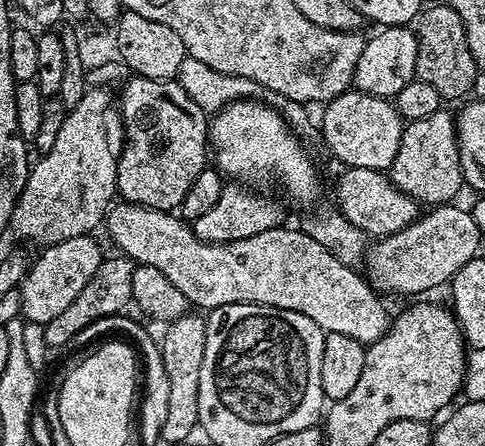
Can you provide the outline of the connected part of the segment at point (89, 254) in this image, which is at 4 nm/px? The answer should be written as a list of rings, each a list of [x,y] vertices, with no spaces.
[[[86,235],[75,239],[63,239],[63,243],[44,246],[37,257],[37,262],[28,266],[21,279],[21,316],[30,325],[51,323],[75,300],[75,295],[91,283],[91,275],[99,271],[103,252],[97,246],[96,236]]]

